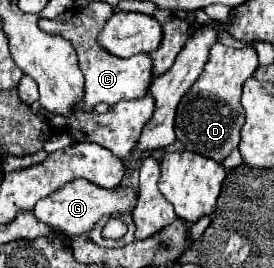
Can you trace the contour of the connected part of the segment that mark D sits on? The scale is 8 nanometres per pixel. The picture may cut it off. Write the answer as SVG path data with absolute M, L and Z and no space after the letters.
M215 43L209 49L209 59L203 67L203 73L183 95L175 117L177 141L187 151L205 155L221 163L239 145L239 131L245 121L245 113L239 103L241 87L245 79L253 75L257 65L257 53L251 45L247 45L245 49L233 49Z

